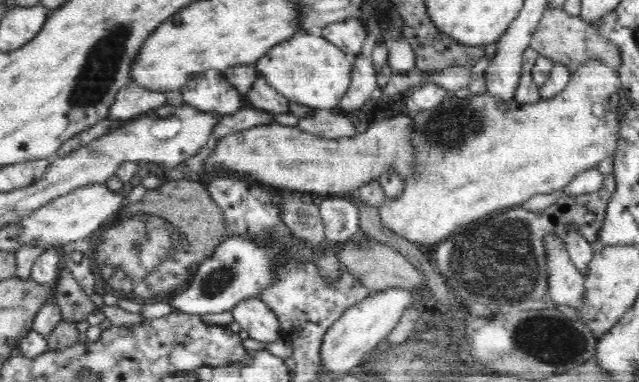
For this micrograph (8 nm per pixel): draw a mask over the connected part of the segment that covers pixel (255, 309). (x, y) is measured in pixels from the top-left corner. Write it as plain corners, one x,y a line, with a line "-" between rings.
250,296
232,309
234,321
245,329
251,339
261,341
267,348
281,338
282,329
277,314
260,297

